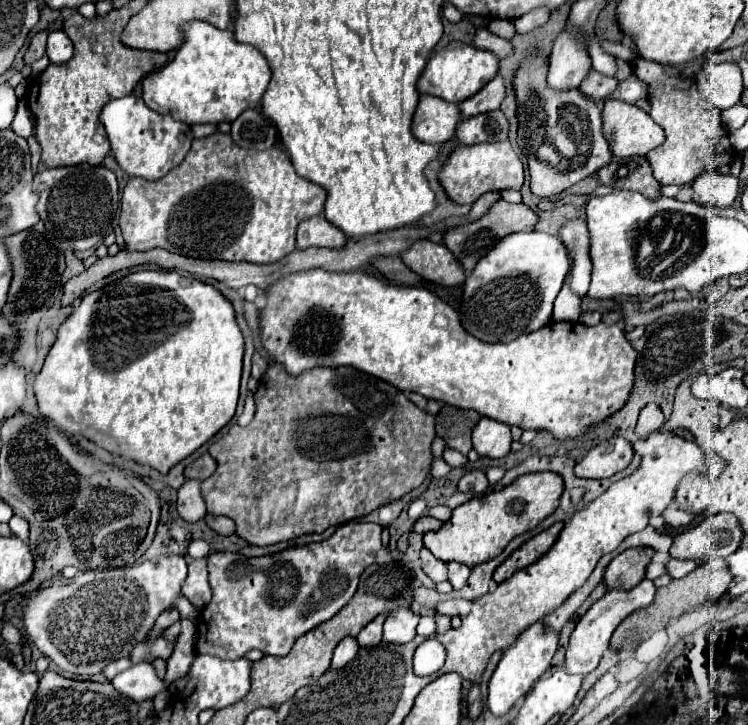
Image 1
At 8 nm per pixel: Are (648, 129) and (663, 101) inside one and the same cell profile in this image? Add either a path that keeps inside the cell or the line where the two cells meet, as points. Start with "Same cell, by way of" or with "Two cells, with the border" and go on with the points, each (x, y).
Two cells, with the border (647, 156), (649, 151), (660, 147), (666, 139), (664, 129), (651, 119), (648, 112)

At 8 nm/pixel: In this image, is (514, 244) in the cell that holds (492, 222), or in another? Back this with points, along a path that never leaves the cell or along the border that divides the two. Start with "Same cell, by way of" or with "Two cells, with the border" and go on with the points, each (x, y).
Two cells, with the border (467, 273), (471, 272), (475, 265), (493, 247), (498, 246), (498, 242), (502, 242), (504, 238), (519, 231), (534, 230)

